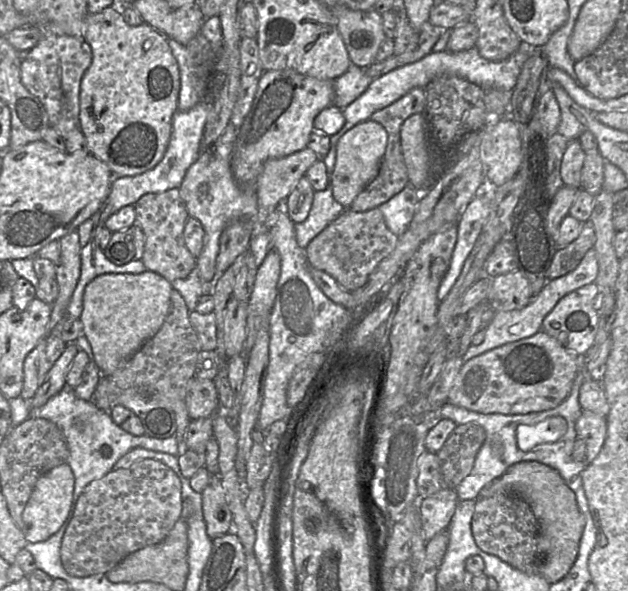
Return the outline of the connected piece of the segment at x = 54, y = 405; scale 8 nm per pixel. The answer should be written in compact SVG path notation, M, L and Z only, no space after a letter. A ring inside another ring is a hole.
M67 385L56 395L52 396L45 405L31 409L29 417L43 418L55 423L62 431L69 450L67 464L70 466L74 476L74 499L78 499L86 484L100 479L109 471L113 465L134 448L145 448L171 455L178 456L184 449L175 436L164 439L149 437L147 435L135 436L123 430L110 417L109 412L101 410L90 400L78 398L74 388ZM108 445L111 452L103 456L101 447Z

